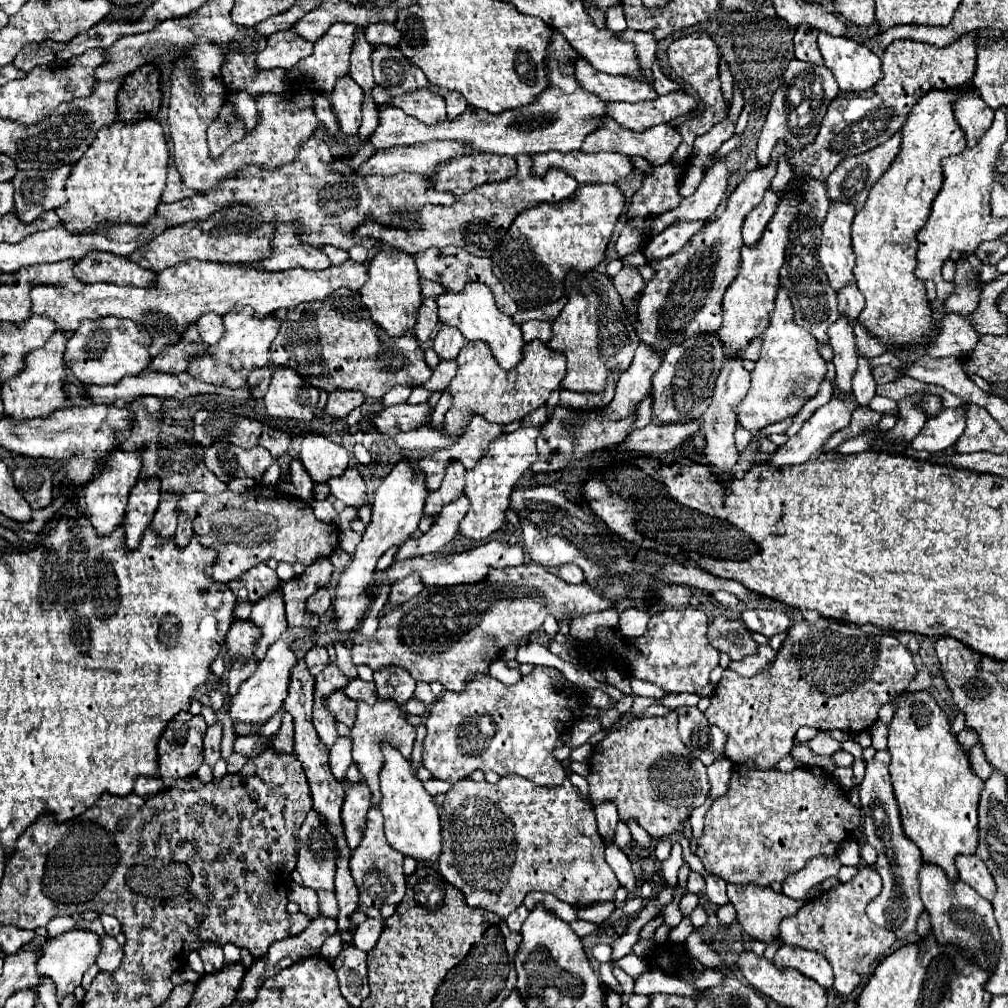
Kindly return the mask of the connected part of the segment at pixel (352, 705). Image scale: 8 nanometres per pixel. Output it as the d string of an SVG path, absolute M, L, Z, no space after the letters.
M335 691L327 701L329 711L337 717L337 721L345 723L347 727L353 727L355 715L357 715L357 701L349 699L343 691Z

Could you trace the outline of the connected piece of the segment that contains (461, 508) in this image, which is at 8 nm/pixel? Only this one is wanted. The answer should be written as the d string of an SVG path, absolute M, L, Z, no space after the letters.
M461 495L457 501L445 505L439 519L435 521L435 525L423 537L409 539L397 549L395 561L405 561L409 557L421 557L421 555L437 553L443 545L447 545L457 535L459 523L465 517L467 507L469 507L469 501L465 495Z

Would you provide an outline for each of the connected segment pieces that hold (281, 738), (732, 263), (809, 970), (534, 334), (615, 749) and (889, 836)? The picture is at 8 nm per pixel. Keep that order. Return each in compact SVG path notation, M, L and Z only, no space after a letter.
M283 713L281 727L269 747L273 747L275 753L293 753L293 717L289 717L289 713Z
M771 163L747 173L745 181L739 183L731 193L719 219L711 221L707 227L695 233L679 253L651 263L657 275L643 289L639 301L639 321L635 325L635 333L641 343L657 349L657 353L665 353L669 345L681 345L681 341L687 341L689 337L715 333L721 327L721 301L725 289L733 277L737 277L737 269L741 265L741 225L749 211L763 201L763 193L769 189L773 179L773 171L775 165Z
M781 945L773 963L777 969L797 969L805 977L815 979L819 985L825 985L827 989L833 985L833 969L821 953L817 955L815 951L799 949L793 945Z
M527 321L527 323L521 325L521 329L523 329L525 341L539 339L539 341L547 343L551 339L551 333L553 333L551 323L543 323L543 321Z
M669 711L665 717L645 717L633 719L617 731L609 733L603 741L593 747L589 757L589 801L599 805L601 801L613 801L619 811L619 821L637 821L651 837L659 839L681 829L681 823L691 815L691 811L705 803L711 785L707 779L707 769L689 753L677 731L677 713Z
M877 751L871 761L867 761L865 779L859 787L861 797L861 815L863 829L869 845L873 845L879 853L875 869L883 879L883 891L867 905L867 915L879 927L885 927L897 935L897 939L909 937L923 913L923 901L919 897L919 867L921 867L921 851L913 841L909 841L901 829L899 809L893 795L891 779L889 779L889 751Z

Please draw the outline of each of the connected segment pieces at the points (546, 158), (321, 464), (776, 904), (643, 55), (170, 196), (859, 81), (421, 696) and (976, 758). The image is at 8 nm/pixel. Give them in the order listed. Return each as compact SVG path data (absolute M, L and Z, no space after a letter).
M537 153L533 155L533 171L537 175L545 175L549 167L565 169L571 177L583 183L615 183L619 185L623 179L633 175L633 161L621 153Z
M307 433L303 437L299 459L315 483L327 483L349 467L349 451L319 433Z
M821 883L815 885L805 899L801 901L795 901L783 893L775 893L771 887L757 887L757 885L727 885L727 895L729 895L729 901L733 903L733 907L737 909L737 923L743 927L743 931L755 939L755 941L763 941L763 943L773 943L773 941L779 941L781 939L781 933L779 933L779 923L781 919L785 917L791 917L793 913L799 911L799 907L803 903L807 903L809 899L813 899L819 891L823 891Z
M625 29L621 33L621 37L625 41L633 41L637 45L637 51L639 51L639 63L641 67L645 69L647 77L649 77L649 65L653 63L655 59L655 51L657 51L657 41L653 39L651 33L639 33L639 31L633 31L633 29Z
M171 167L171 169L169 169L169 177L167 177L167 187L165 187L165 191L163 191L161 201L163 201L163 203L173 203L173 201L179 201L179 199L191 197L193 193L197 193L197 191L187 189L187 187L183 185L183 181L181 181L177 169Z
M819 33L817 43L825 67L835 75L843 93L867 91L881 79L881 57L865 45L829 33Z
M417 681L417 689L415 689L413 697L417 697L417 701L421 701L425 705L431 705L433 701L437 701L437 697L433 695L429 683L425 683L425 681Z
M973 745L971 751L969 751L969 763L971 763L973 773L983 781L993 773L993 767L989 767L989 763L985 761L985 757L983 757L983 753L981 753L981 749L977 745Z

